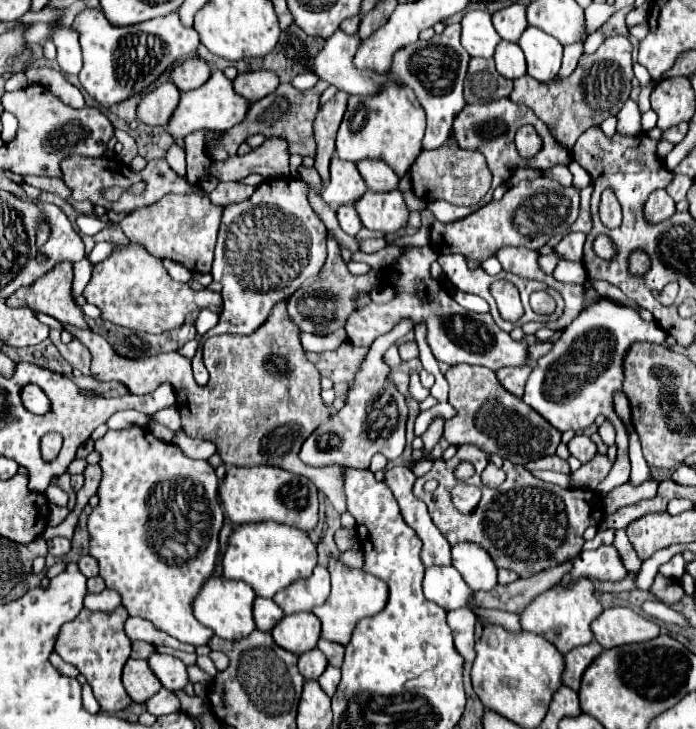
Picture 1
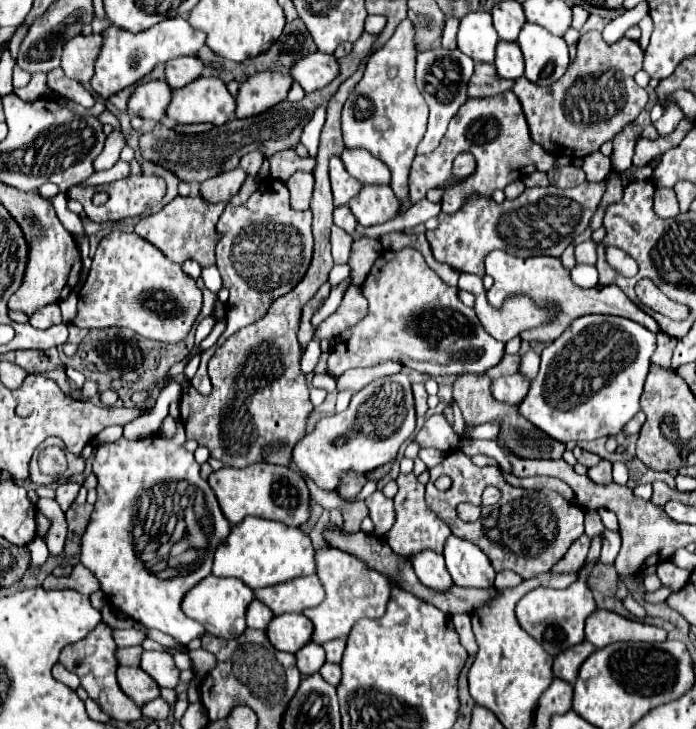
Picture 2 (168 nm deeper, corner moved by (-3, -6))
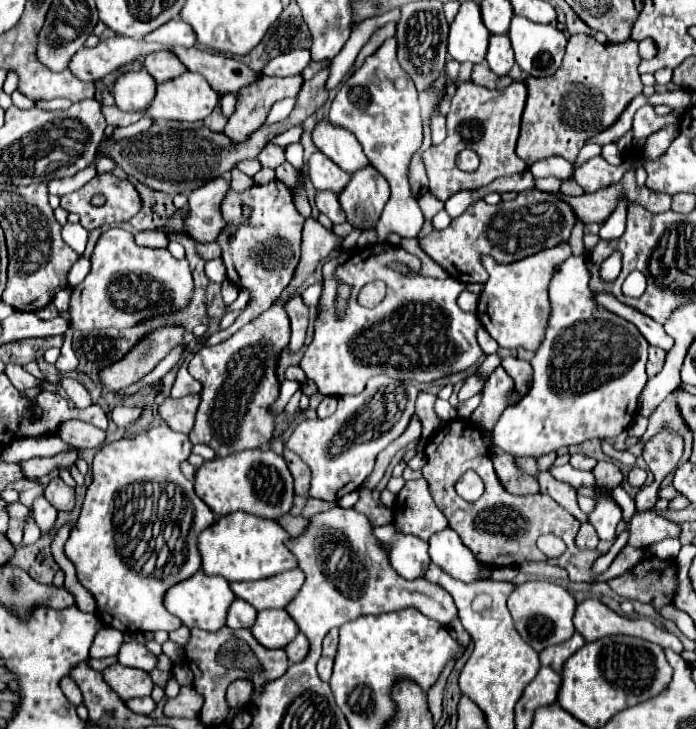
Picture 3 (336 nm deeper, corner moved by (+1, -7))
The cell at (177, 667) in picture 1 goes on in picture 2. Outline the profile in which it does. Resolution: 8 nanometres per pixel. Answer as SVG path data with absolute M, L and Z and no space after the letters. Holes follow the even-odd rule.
M144 651L140 667L160 685L174 689L180 683L180 669L174 665L172 655L160 651Z

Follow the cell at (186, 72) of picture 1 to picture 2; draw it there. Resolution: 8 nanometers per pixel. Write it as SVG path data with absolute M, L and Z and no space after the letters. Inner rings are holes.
M180 57L166 63L166 81L172 89L180 89L198 77L202 77L206 71L204 63L198 57Z

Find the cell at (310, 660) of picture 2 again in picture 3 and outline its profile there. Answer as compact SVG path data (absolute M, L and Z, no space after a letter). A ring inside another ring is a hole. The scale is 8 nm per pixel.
M298 632L296 638L286 646L286 654L288 654L290 664L296 664L296 662L304 660L304 656L308 654L308 640L302 632Z

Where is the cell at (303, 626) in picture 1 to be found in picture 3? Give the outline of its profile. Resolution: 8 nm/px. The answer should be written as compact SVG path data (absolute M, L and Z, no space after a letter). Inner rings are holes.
M262 610L250 632L266 648L284 648L298 634L298 626L286 610Z

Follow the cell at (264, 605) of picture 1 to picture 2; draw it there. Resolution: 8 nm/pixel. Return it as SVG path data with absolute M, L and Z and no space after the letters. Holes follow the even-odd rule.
M254 599L252 605L248 605L246 623L248 623L250 629L266 629L272 619L274 619L274 613L262 601Z

